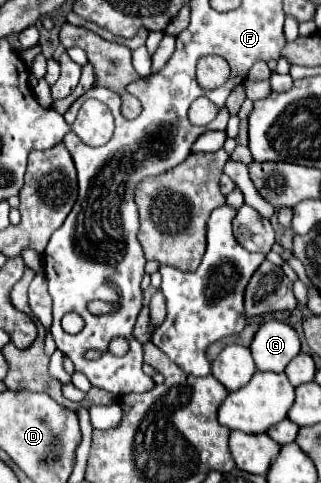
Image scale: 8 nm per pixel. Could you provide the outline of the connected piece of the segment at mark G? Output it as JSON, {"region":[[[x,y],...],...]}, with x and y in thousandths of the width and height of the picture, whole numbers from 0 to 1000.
{"region":[[[829,665],[779,710],[785,743],[804,768],[885,768],[935,731],[922,685],[879,665]]]}

